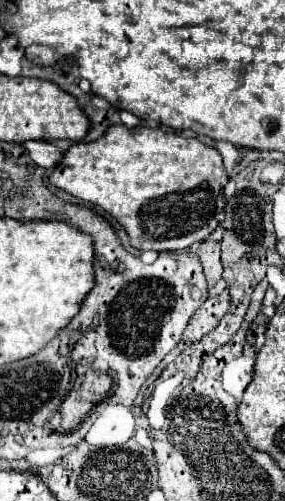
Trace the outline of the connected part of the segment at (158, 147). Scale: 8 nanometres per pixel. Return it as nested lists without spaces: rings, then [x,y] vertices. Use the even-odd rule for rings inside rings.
[[[111,124],[99,140],[73,144],[49,174],[49,182],[111,214],[125,228],[133,248],[141,252],[177,252],[203,242],[205,236],[217,228],[215,214],[221,212],[225,204],[223,188],[227,184],[227,170],[219,152],[197,138],[183,138],[163,132],[161,128],[151,130],[147,126],[127,128],[125,124]]]

